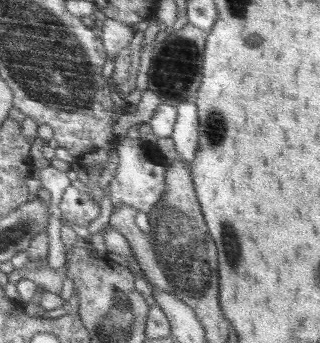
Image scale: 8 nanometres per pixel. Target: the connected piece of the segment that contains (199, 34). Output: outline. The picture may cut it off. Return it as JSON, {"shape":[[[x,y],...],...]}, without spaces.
{"shape":[[[188,23],[179,30],[170,30],[166,40],[154,47],[148,71],[148,89],[156,93],[161,102],[175,108],[188,99],[196,99],[202,82],[202,63],[207,36],[206,31]]]}

